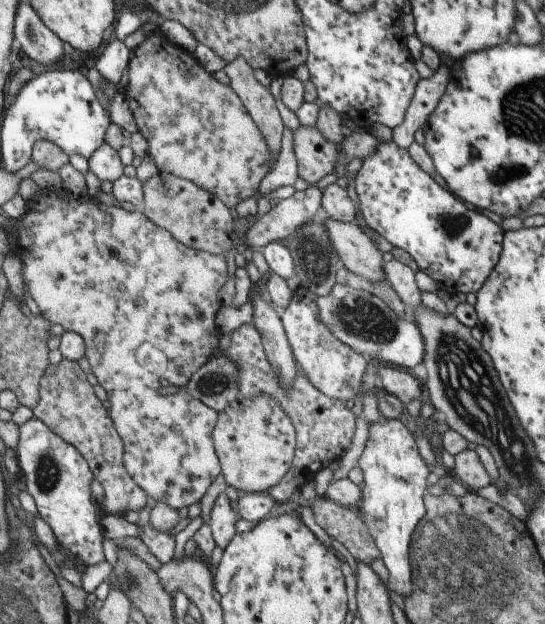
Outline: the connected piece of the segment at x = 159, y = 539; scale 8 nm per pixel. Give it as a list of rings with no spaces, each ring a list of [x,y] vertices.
[[[148,500],[148,504],[142,507],[138,512],[138,522],[136,526],[140,528],[140,536],[138,538],[142,540],[142,544],[150,550],[150,554],[160,564],[170,562],[173,556],[174,550],[174,538],[173,536],[164,535],[155,531],[148,522],[149,512],[151,511],[150,507],[152,502]]]

